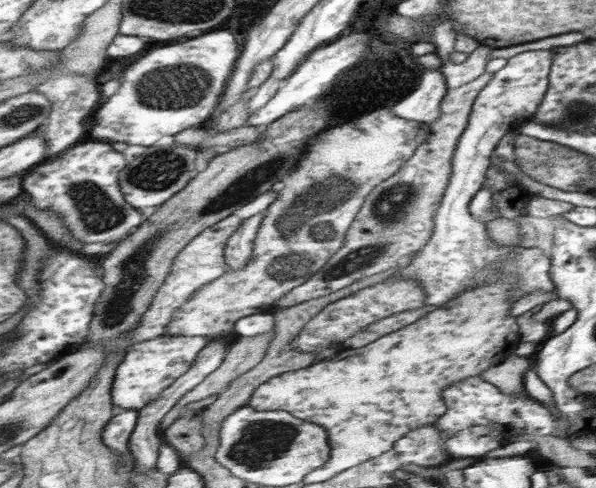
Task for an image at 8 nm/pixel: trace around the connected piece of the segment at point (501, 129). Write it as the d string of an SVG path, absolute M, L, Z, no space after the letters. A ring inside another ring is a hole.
M528 50L509 57L501 68L495 69L492 79L479 91L471 107L469 123L453 154L451 177L435 211L431 237L408 266L388 275L389 279L414 279L427 294L425 305L442 307L442 304L463 295L464 291L476 288L490 279L496 280L500 273L512 272L518 276L516 285L512 287L512 296L518 296L518 299L532 295L532 292L552 290L555 287L551 278L551 260L542 253L542 249L498 245L486 234L484 223L474 219L468 209L492 169L490 158L500 139L527 122L541 105L549 87L552 55L553 51L550 53L550 50ZM510 252L514 254L514 259L505 261Z

